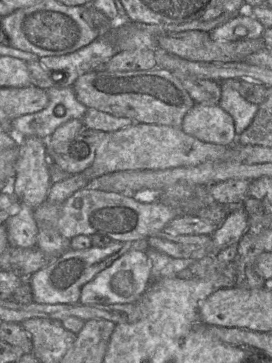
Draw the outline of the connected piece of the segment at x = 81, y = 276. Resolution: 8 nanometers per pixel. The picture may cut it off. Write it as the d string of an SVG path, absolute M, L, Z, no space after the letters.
M111 241L105 247L91 246L85 250L68 250L27 278L32 289L33 302L50 305L79 303L82 287L133 247L134 243Z

